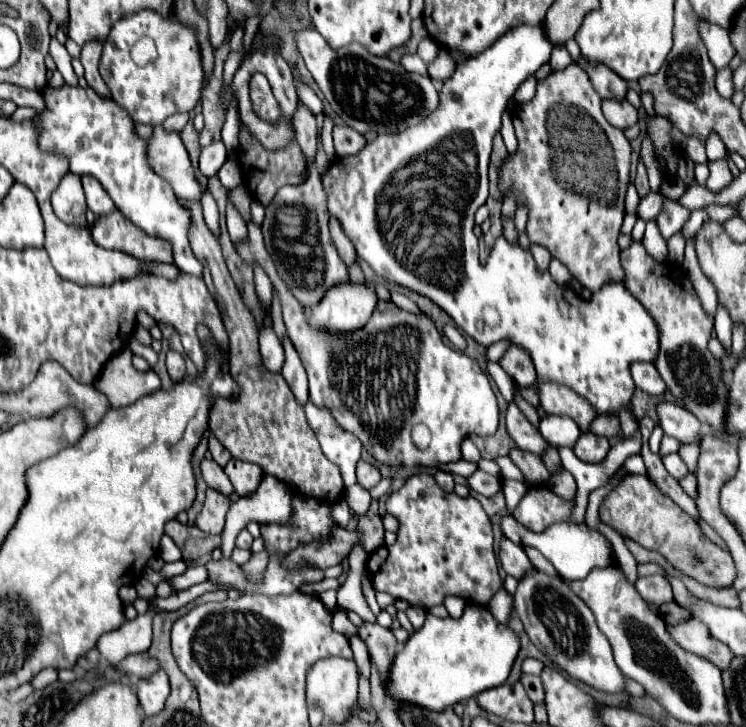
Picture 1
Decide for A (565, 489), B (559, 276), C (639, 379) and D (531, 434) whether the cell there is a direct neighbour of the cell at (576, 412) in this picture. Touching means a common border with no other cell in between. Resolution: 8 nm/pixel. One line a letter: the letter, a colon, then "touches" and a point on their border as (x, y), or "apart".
A: apart
B: apart
C: apart
D: apart

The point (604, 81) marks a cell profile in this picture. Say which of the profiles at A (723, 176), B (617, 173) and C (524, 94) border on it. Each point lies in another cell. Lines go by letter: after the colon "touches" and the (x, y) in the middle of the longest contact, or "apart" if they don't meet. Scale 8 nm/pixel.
A: apart
B: touches (590, 80)
C: apart

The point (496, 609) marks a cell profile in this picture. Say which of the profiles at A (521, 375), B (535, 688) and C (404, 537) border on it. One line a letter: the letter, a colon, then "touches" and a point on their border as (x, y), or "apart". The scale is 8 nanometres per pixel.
A: apart
B: apart
C: touches (492, 596)

